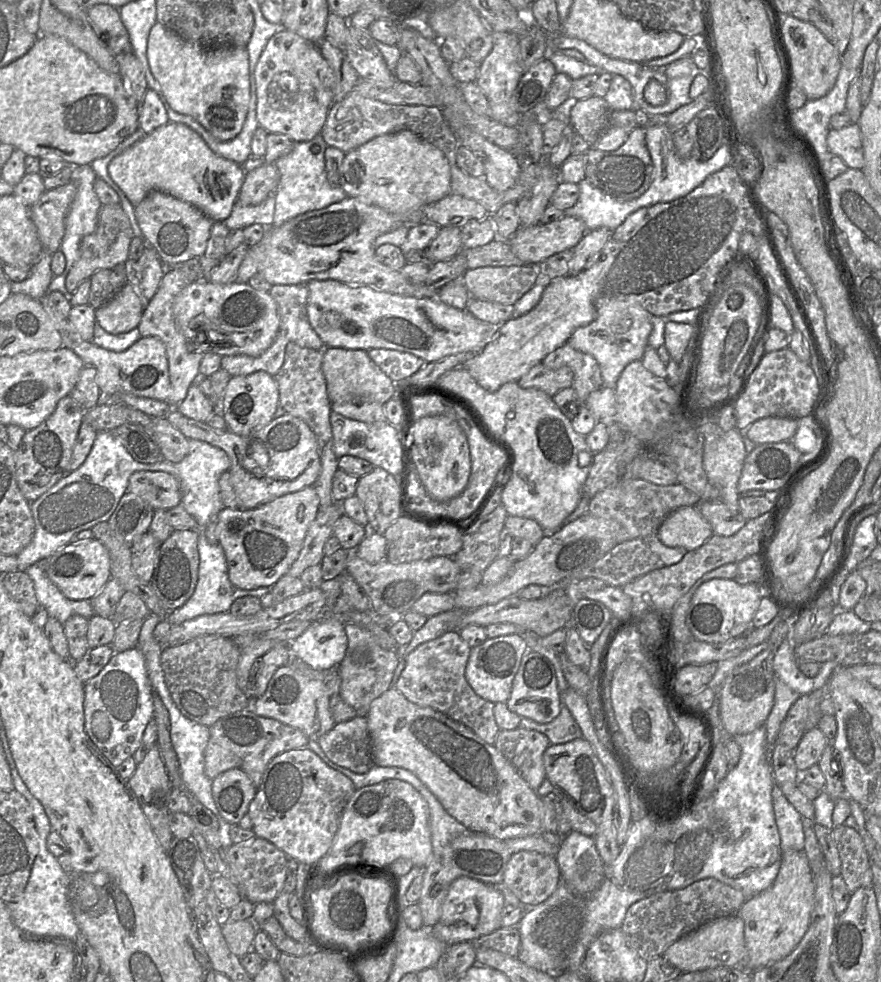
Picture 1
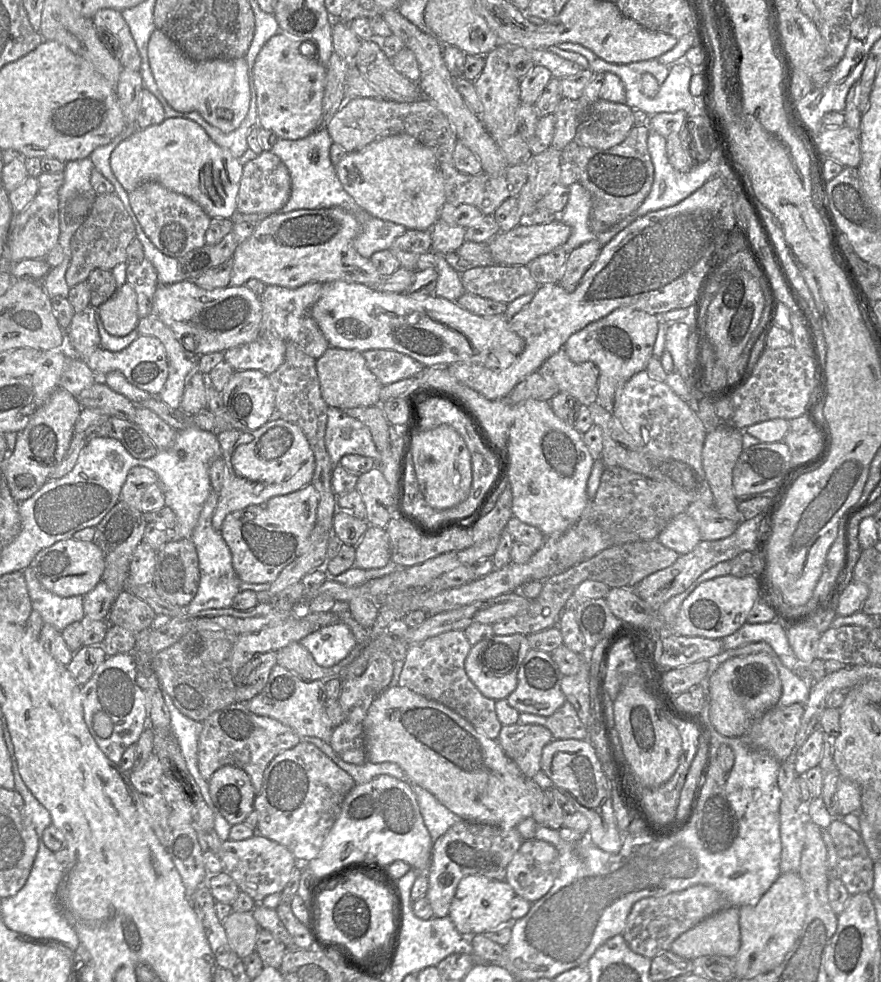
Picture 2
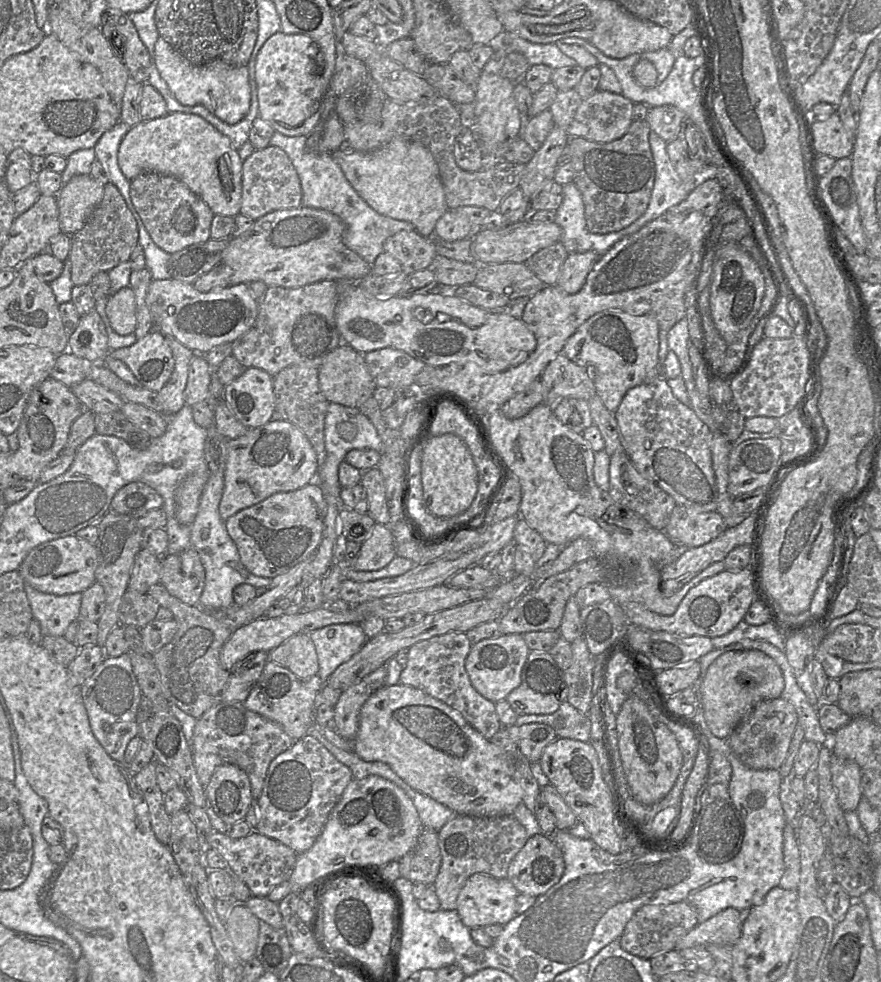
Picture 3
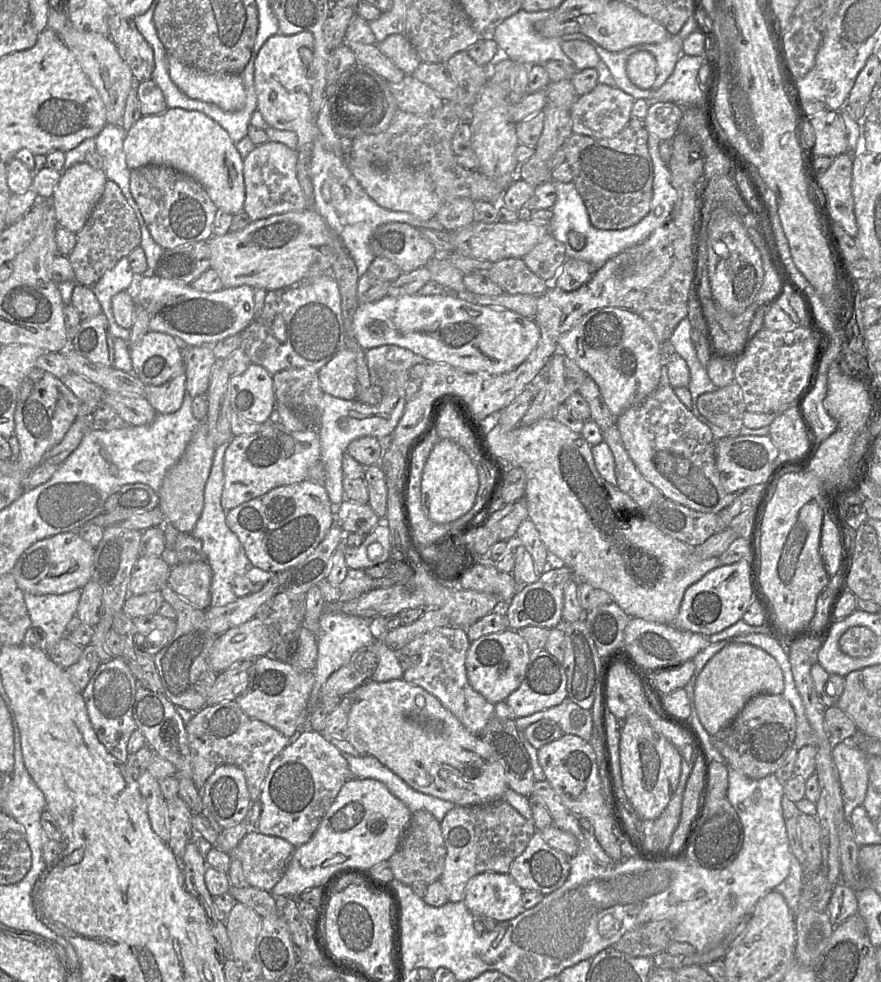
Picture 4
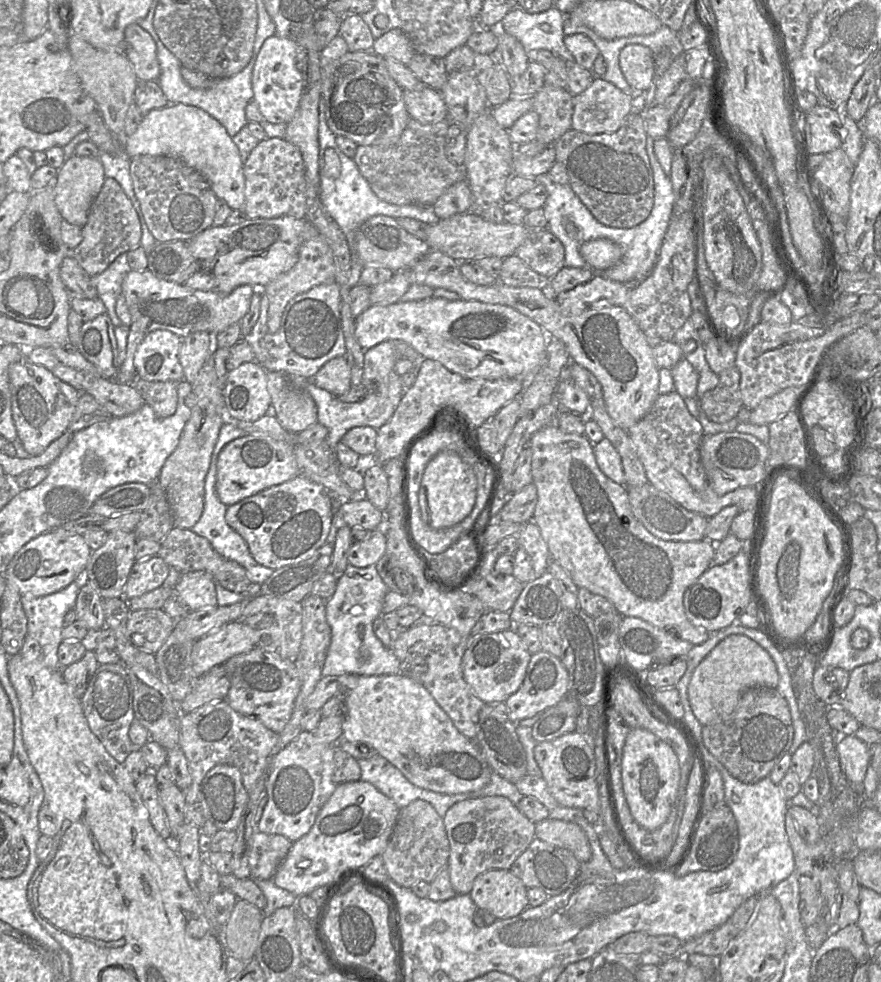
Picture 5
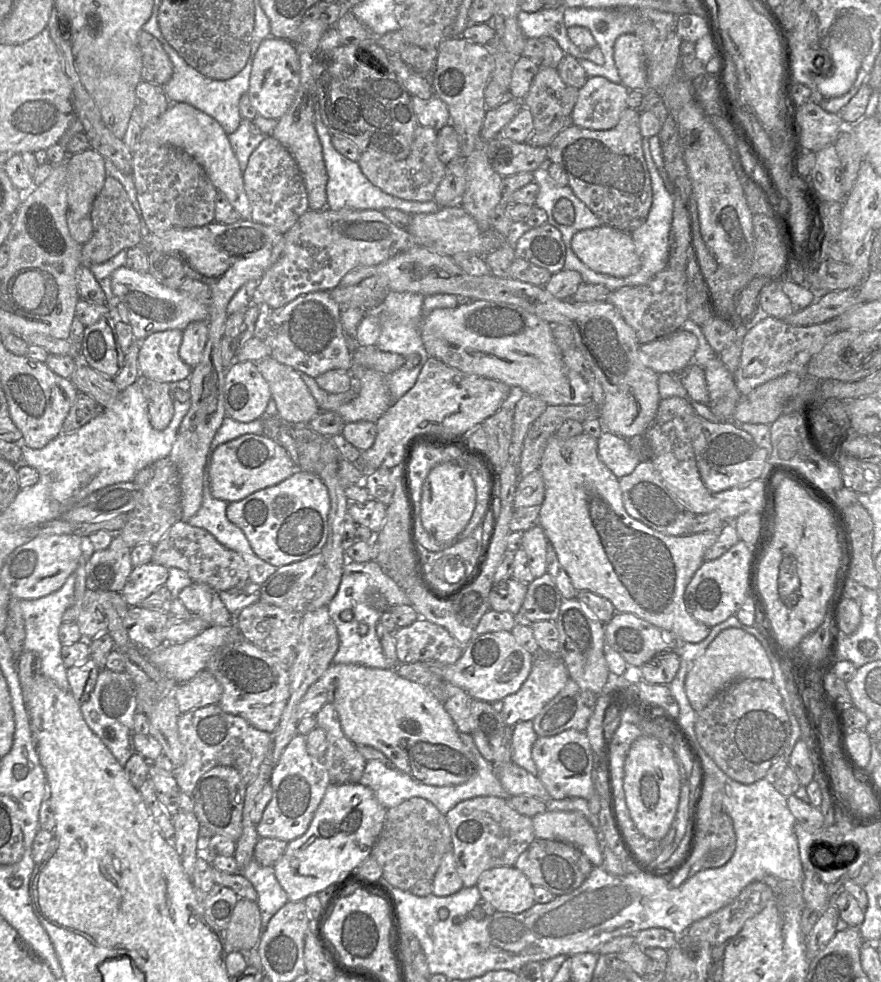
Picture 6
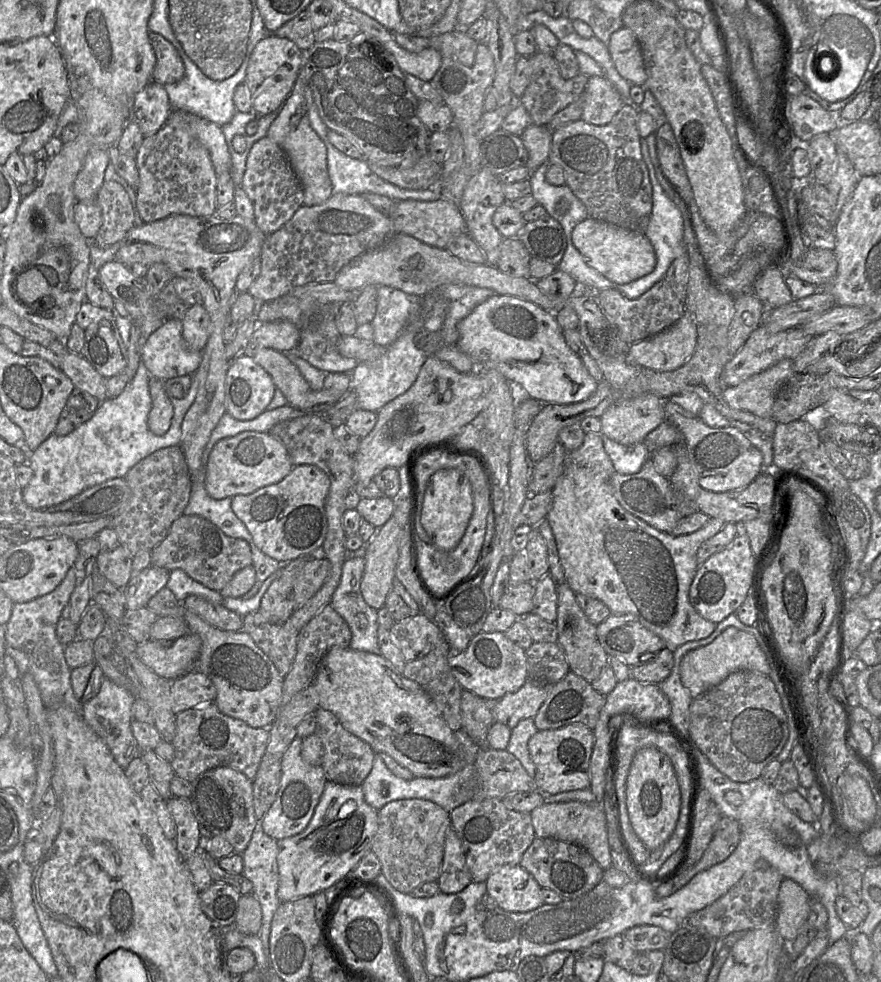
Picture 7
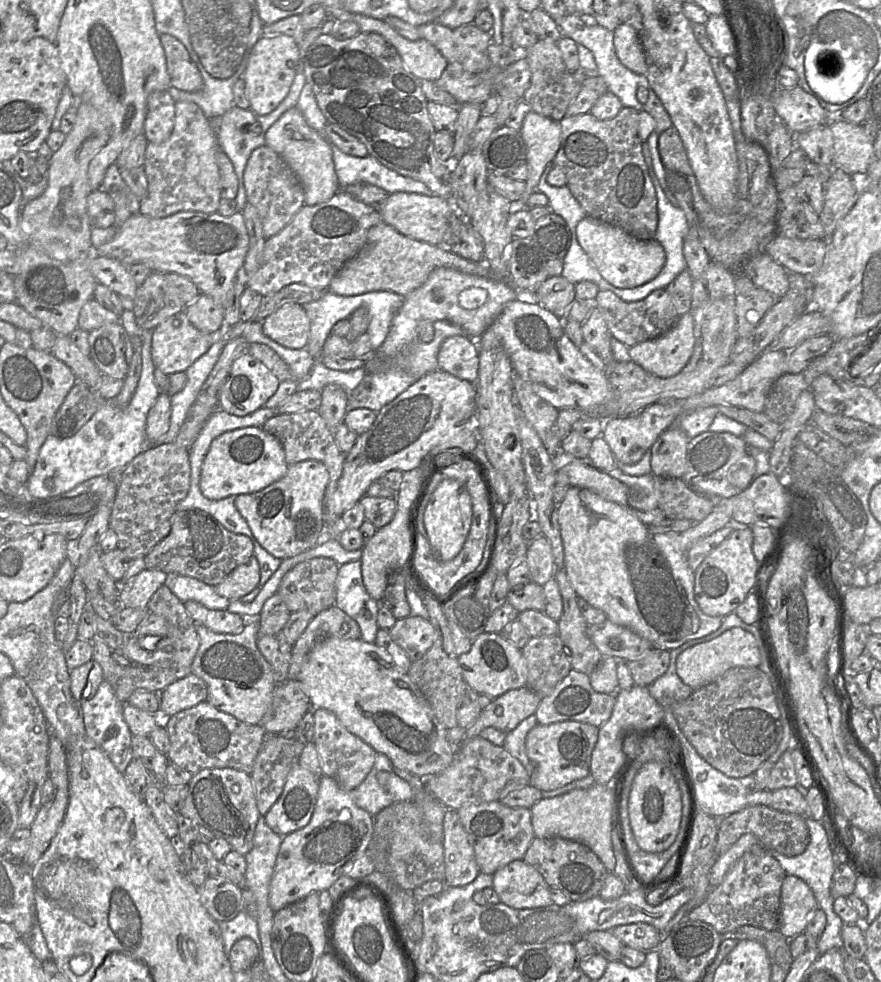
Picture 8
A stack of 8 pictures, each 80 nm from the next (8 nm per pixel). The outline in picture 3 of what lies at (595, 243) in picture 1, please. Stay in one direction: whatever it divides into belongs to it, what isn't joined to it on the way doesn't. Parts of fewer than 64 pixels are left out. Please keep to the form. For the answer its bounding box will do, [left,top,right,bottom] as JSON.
[557,251,600,294]

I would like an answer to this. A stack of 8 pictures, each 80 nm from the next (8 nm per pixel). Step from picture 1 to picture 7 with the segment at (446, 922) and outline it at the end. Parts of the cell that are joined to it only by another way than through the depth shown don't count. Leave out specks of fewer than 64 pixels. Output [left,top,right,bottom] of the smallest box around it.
[485,865,544,912]

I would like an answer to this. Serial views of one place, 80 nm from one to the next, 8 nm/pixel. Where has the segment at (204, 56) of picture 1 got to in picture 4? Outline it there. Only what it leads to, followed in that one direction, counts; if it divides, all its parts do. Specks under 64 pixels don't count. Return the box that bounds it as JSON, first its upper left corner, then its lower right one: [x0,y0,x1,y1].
[167,54,246,112]

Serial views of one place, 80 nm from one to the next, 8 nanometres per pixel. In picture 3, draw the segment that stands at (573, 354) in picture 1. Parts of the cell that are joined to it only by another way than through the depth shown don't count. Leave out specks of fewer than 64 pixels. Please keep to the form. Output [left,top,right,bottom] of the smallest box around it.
[540,354,596,407]

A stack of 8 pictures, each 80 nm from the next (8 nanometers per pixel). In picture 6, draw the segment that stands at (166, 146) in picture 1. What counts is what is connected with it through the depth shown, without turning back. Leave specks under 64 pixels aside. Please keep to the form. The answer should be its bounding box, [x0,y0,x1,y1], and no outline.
[141,103,251,218]

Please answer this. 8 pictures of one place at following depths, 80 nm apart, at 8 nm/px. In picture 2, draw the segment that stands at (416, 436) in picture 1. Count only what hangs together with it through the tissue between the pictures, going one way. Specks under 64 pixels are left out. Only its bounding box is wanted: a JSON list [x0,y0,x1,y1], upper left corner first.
[411,425,472,509]

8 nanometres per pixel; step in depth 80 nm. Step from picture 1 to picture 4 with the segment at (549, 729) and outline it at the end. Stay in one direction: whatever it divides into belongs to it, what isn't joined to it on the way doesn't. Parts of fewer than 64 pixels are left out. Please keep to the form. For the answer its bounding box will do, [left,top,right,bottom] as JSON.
[515,698,592,741]

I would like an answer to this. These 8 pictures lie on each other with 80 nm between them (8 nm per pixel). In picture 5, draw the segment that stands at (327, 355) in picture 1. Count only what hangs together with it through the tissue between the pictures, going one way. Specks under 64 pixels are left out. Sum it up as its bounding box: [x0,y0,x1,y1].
[313,356,352,396]

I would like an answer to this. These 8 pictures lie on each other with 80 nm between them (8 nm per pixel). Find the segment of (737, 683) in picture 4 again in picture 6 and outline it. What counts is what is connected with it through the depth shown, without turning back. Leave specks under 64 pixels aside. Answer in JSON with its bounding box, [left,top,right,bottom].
[685,628,773,712]

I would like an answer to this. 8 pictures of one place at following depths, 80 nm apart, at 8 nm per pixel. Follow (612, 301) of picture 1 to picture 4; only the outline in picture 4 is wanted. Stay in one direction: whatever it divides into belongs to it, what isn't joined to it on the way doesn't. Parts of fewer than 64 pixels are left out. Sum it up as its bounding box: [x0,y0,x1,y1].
[558,307,661,418]

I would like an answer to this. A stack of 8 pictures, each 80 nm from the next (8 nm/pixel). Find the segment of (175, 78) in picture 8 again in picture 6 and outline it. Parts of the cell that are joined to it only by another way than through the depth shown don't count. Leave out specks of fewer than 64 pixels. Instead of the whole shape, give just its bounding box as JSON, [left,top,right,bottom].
[138,30,173,85]

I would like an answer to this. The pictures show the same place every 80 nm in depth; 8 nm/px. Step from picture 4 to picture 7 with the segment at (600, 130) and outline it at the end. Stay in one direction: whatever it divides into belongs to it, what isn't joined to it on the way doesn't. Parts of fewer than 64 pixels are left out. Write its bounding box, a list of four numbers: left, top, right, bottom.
[580,75,624,126]

